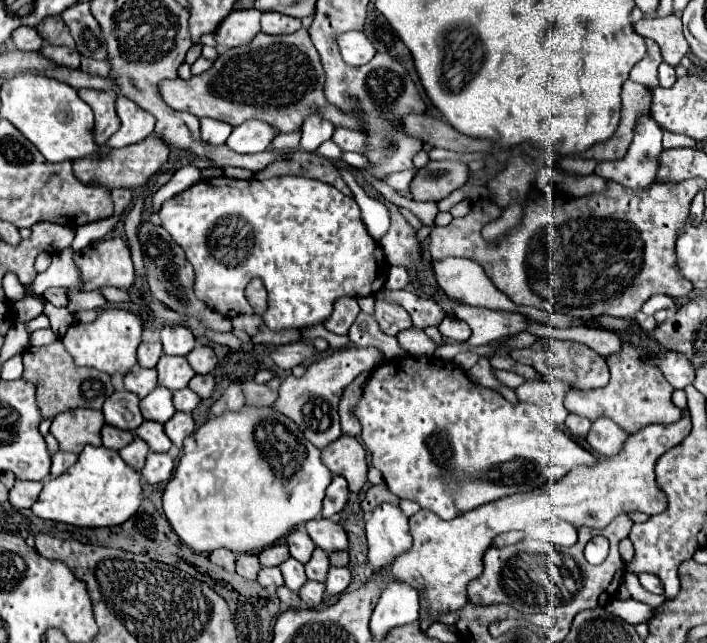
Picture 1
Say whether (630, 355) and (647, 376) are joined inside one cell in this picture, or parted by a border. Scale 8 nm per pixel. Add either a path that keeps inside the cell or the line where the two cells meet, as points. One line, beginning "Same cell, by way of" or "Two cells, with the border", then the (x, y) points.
Same cell, by way of (638, 368)

